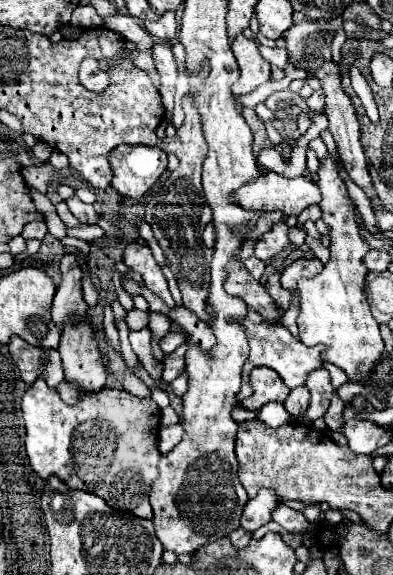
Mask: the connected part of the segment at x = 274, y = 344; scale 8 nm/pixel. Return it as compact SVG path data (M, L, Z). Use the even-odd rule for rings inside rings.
M249 308L249 316L245 318L245 332L247 332L247 340L251 344L251 354L249 354L249 360L245 362L245 366L243 366L243 386L237 392L237 396L235 396L237 402L249 398L249 394L251 394L249 376L251 376L251 370L257 368L257 366L271 366L271 370L275 370L289 388L301 386L305 382L307 374L313 368L321 368L321 352L323 352L321 346L311 346L309 348L309 346L301 344L301 340L297 340L283 324L279 324L279 322L271 324L271 322L267 322L253 308Z

